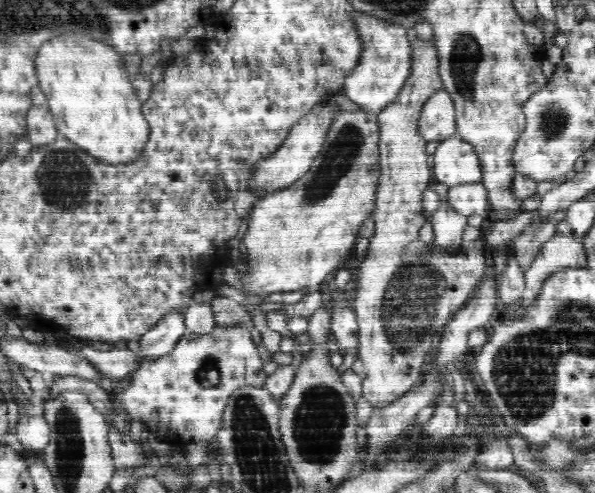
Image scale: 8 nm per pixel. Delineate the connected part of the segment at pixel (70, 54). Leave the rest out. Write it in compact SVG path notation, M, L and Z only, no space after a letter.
M67 35L67 39L50 41L51 43L42 43L38 51L36 70L39 87L46 95L51 115L56 119L59 136L87 149L89 155L109 166L137 162L146 150L151 127L143 116L142 101L137 97L125 70L123 55L118 54L113 46L93 38L85 38L83 35Z

